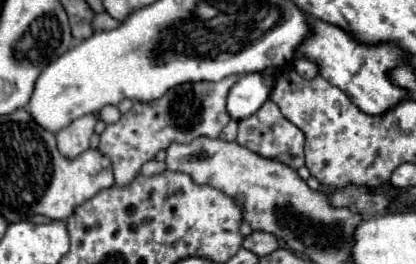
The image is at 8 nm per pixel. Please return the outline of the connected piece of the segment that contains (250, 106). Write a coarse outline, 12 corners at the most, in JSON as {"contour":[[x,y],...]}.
{"contour":[[248,73],[228,93],[226,111],[242,121],[272,91],[272,75]]}

